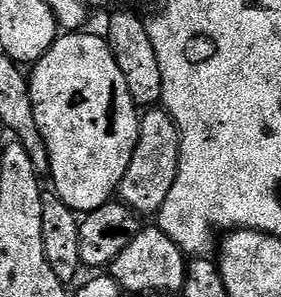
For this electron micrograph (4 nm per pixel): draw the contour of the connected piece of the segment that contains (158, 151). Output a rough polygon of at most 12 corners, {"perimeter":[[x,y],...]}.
{"perimeter":[[164,107],[144,110],[120,200],[142,215],[167,203],[181,132]]}

